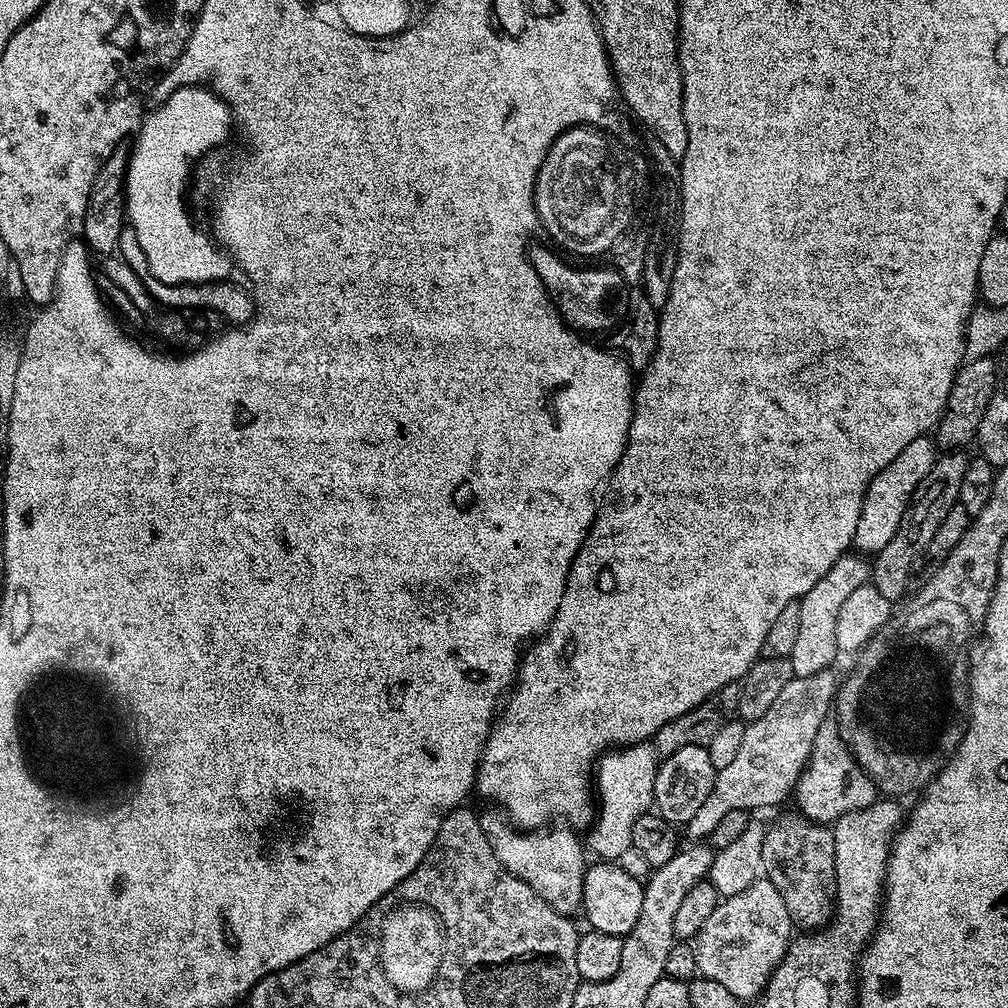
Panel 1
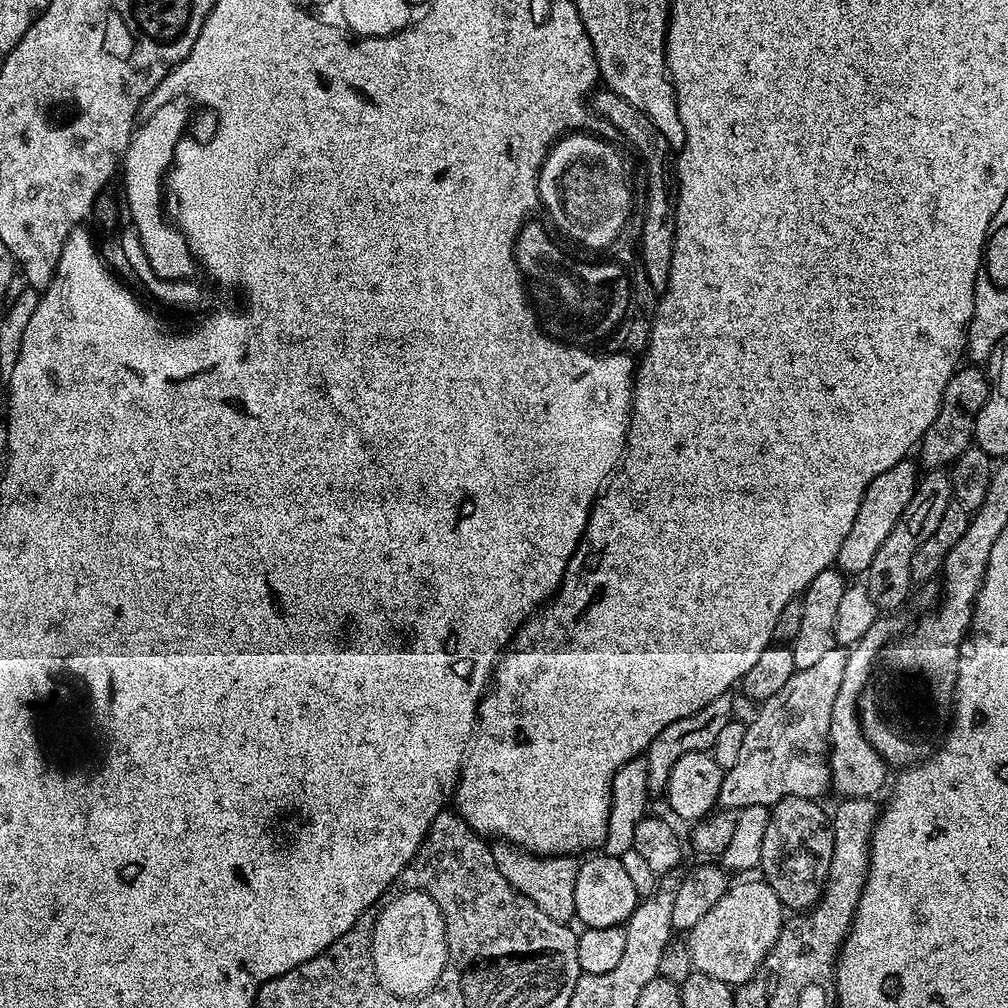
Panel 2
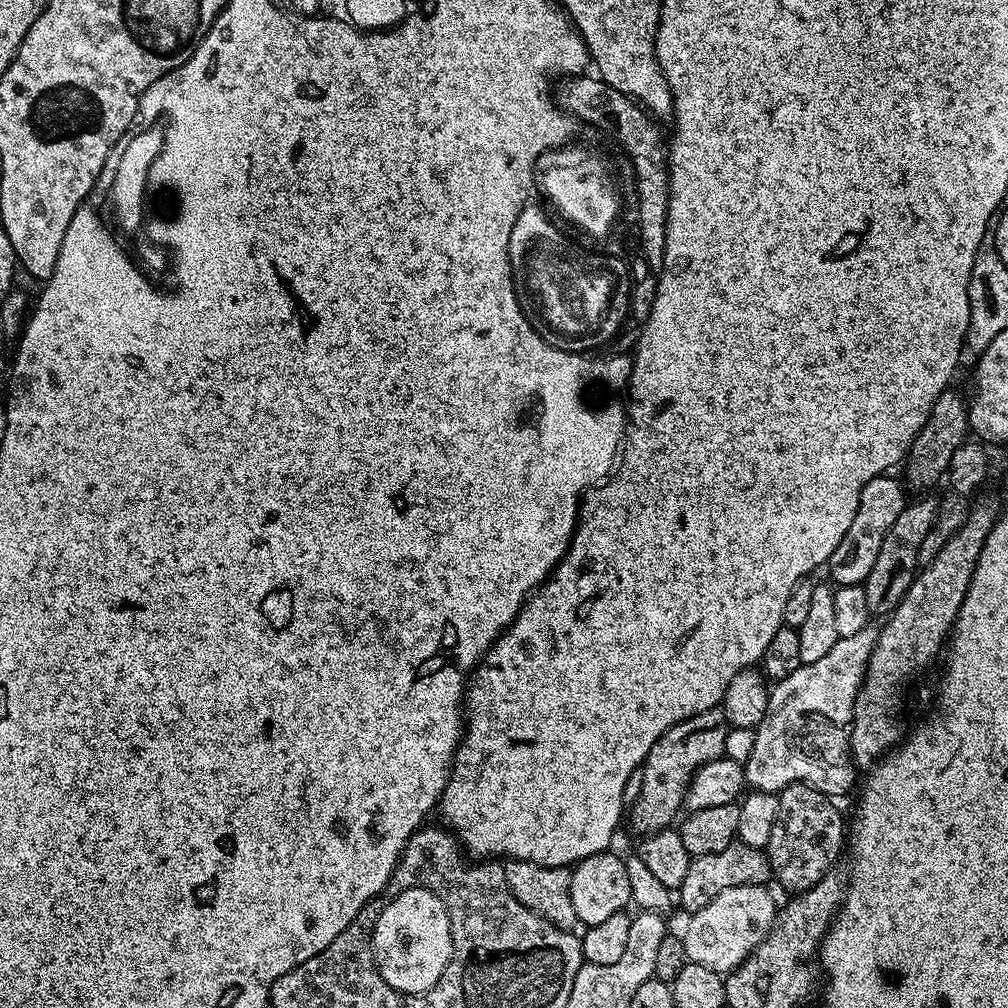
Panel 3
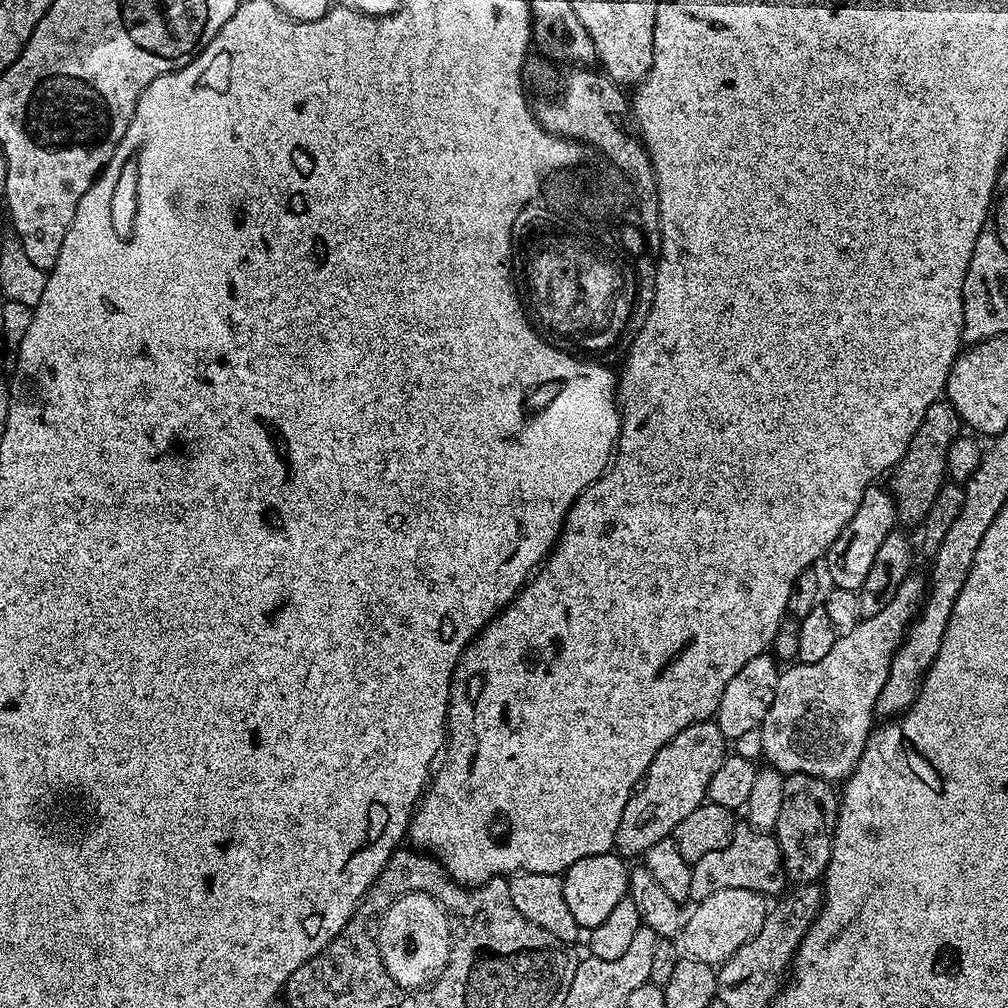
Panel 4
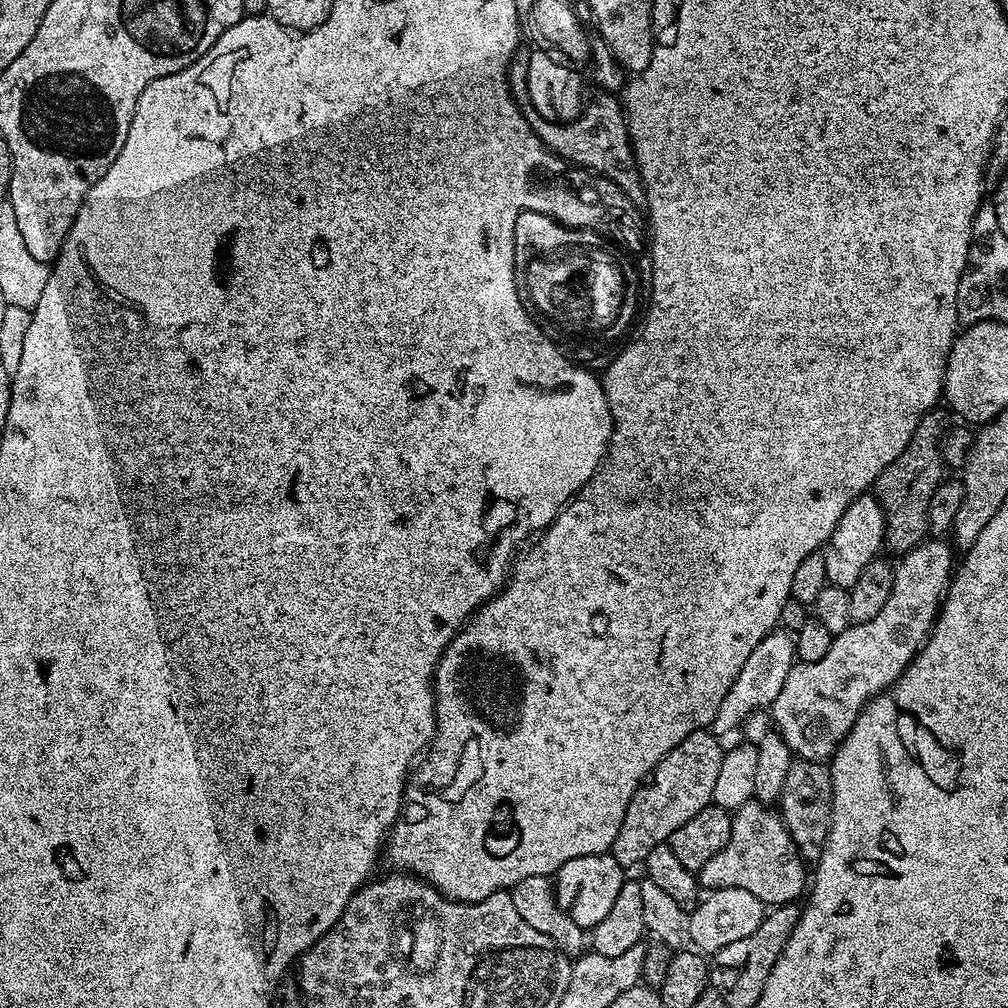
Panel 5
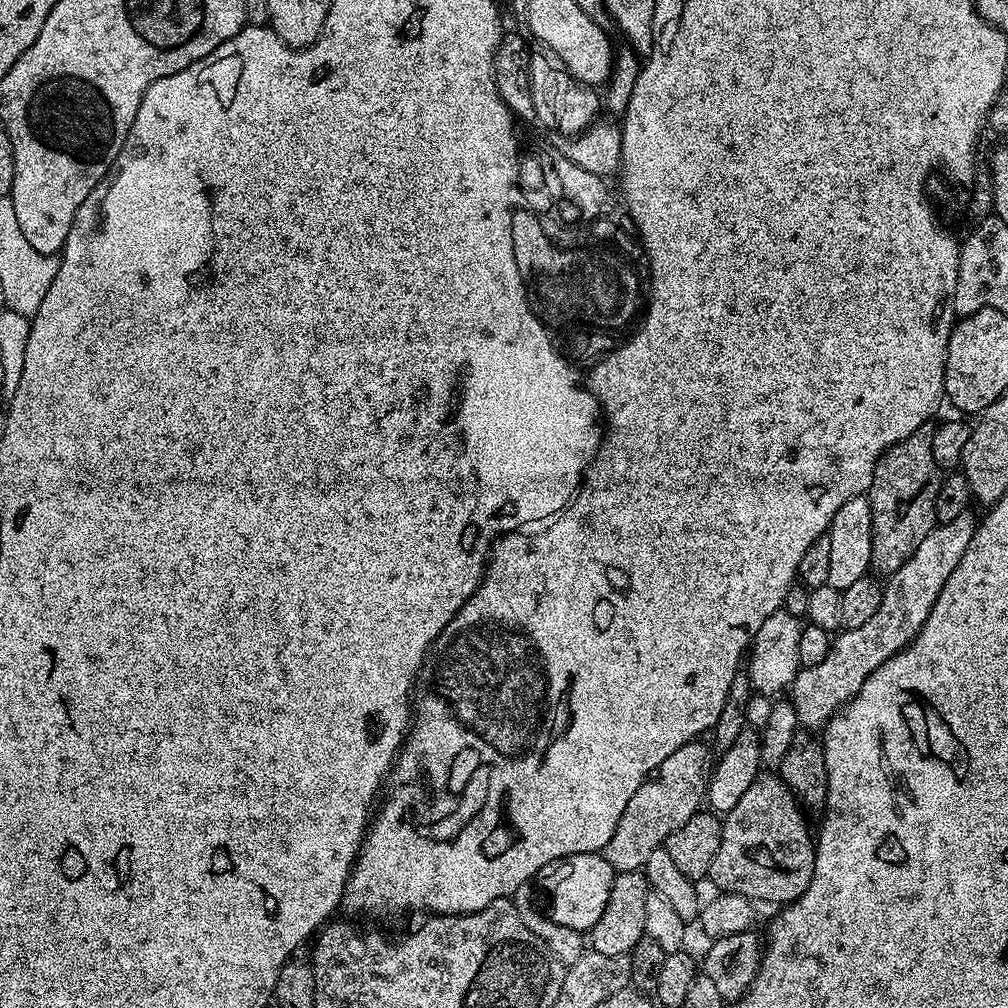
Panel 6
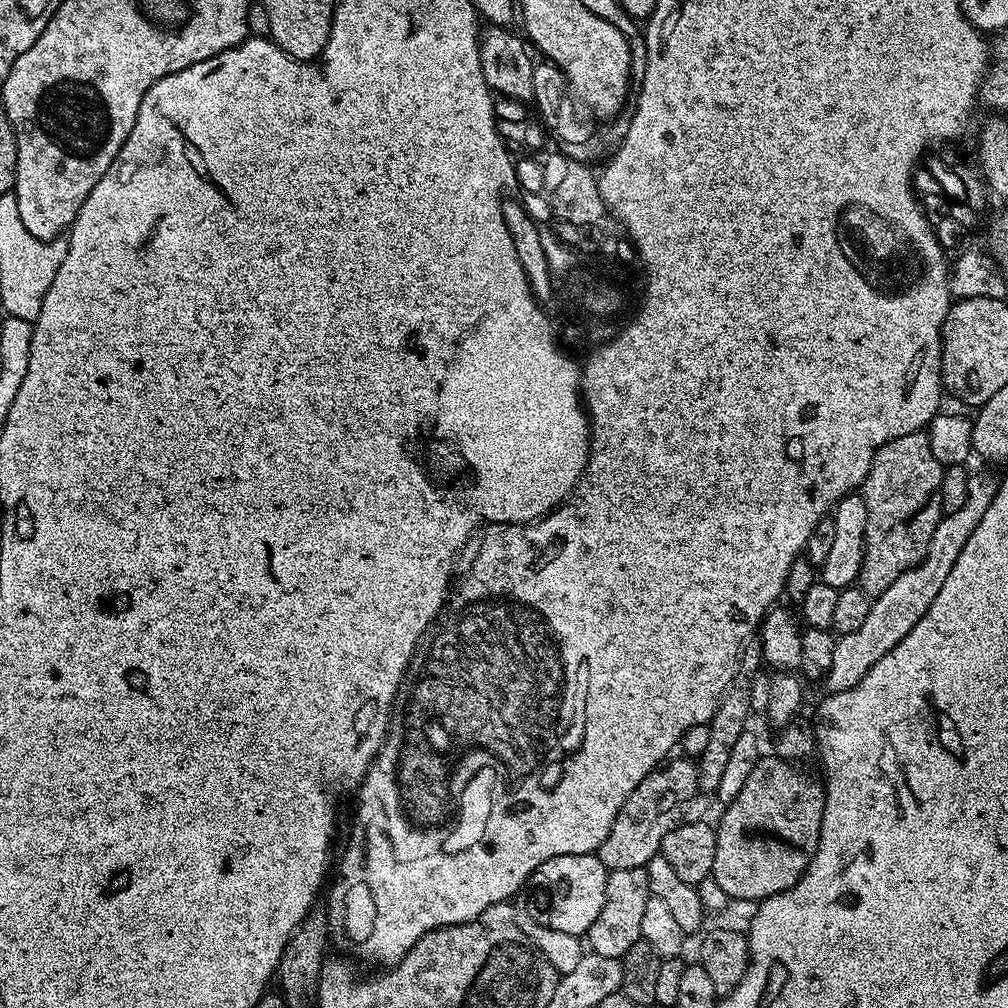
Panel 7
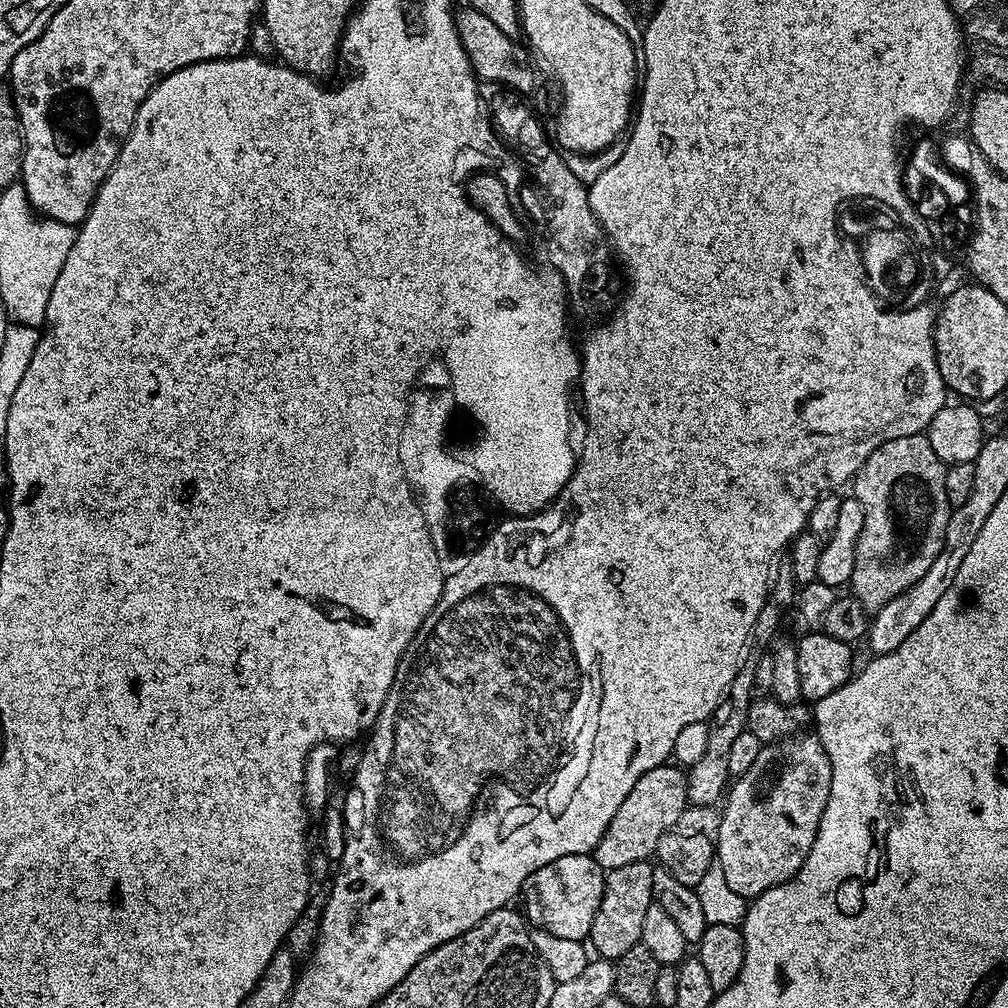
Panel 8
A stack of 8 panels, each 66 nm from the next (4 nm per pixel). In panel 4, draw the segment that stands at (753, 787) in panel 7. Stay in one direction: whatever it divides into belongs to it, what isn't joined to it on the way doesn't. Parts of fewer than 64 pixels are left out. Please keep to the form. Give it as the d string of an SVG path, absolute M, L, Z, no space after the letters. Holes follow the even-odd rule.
M740 826L725 848L705 854L692 865L690 894L696 902L710 898L710 894L718 894L718 890L754 890L765 898L776 898L785 891L788 883L775 835L751 826Z

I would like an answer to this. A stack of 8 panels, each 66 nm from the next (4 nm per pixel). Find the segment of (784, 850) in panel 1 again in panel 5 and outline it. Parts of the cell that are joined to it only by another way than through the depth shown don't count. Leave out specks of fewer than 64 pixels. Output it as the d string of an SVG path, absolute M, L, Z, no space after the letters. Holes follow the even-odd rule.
M797 759L790 770L786 770L786 782L782 782L778 811L801 858L806 862L819 860L828 841L832 813L832 774L829 765L818 760Z

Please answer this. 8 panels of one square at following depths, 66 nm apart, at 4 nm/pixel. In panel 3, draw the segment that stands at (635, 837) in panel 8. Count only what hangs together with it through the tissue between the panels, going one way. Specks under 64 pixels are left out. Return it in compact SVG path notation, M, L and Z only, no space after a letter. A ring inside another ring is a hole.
M717 706L670 726L670 730L666 730L666 734L662 734L662 738L650 746L650 754L646 754L638 772L641 792L631 801L626 812L626 824L628 822L637 832L637 837L643 838L667 828L681 815L684 795L688 792L692 775L698 768L706 766L706 762L714 762L725 755L724 746L729 729L723 707Z

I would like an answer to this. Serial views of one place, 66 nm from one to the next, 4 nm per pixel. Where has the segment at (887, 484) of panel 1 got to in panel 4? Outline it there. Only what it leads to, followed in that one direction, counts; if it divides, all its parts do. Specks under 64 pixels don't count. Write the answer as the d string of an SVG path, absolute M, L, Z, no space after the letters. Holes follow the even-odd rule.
M887 487L868 488L866 494L862 494L858 510L854 510L854 518L846 522L846 526L838 534L838 538L834 538L826 553L828 576L832 579L831 587L859 593L862 582L866 582L866 574L870 574L870 566L874 562L874 557L878 555L882 542L886 542L886 538L897 524L896 503L892 500L892 494Z

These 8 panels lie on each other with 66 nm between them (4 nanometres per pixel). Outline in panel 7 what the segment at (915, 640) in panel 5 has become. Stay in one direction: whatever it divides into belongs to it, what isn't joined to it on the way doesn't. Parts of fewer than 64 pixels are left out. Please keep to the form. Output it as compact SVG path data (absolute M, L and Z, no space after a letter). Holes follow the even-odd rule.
M973 475L968 481L966 503L959 510L947 513L940 520L924 561L918 567L902 574L902 578L898 578L894 586L890 586L872 600L872 609L870 614L866 614L866 622L862 622L862 626L854 634L846 634L837 639L834 662L826 677L829 693L841 692L855 686L867 674L870 666L878 662L878 658L890 654L890 650L894 650L894 646L898 646L898 642L902 642L902 638L906 638L906 634L910 634L910 630L918 626L926 610L930 610L930 602L938 598L942 582L950 578L950 570L954 570L958 554L962 554L966 542L970 542L970 534L978 530L982 514L990 510L990 502L996 496L997 487L995 479L992 481L988 476Z

